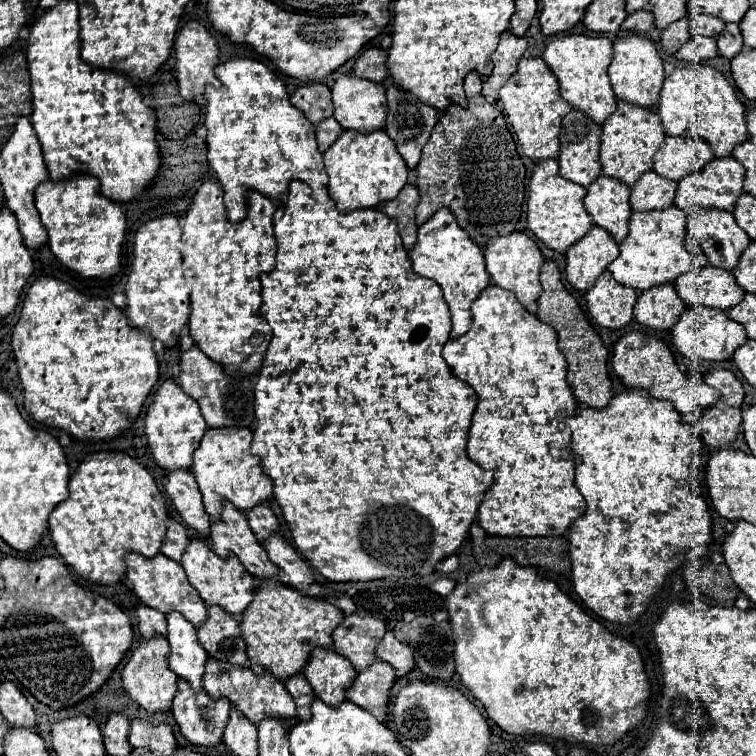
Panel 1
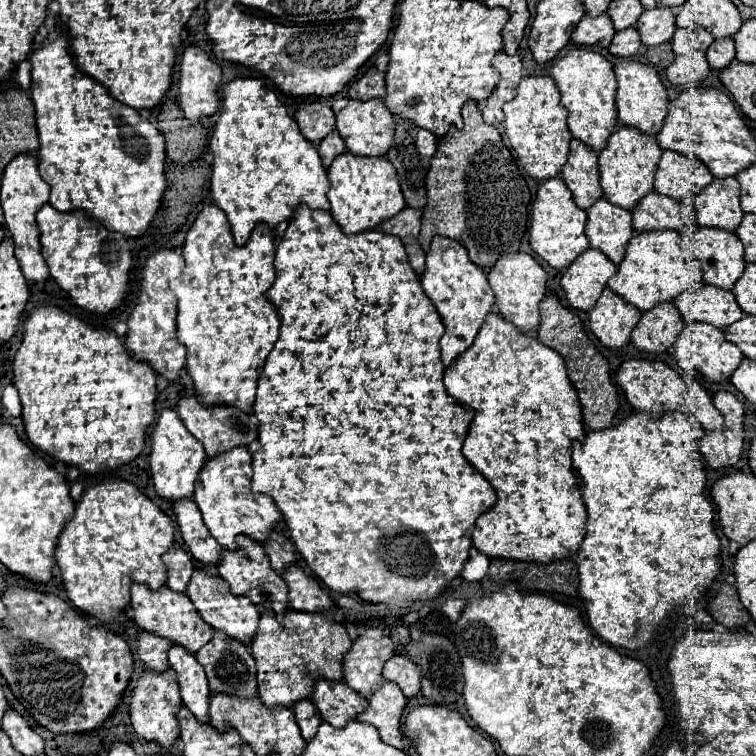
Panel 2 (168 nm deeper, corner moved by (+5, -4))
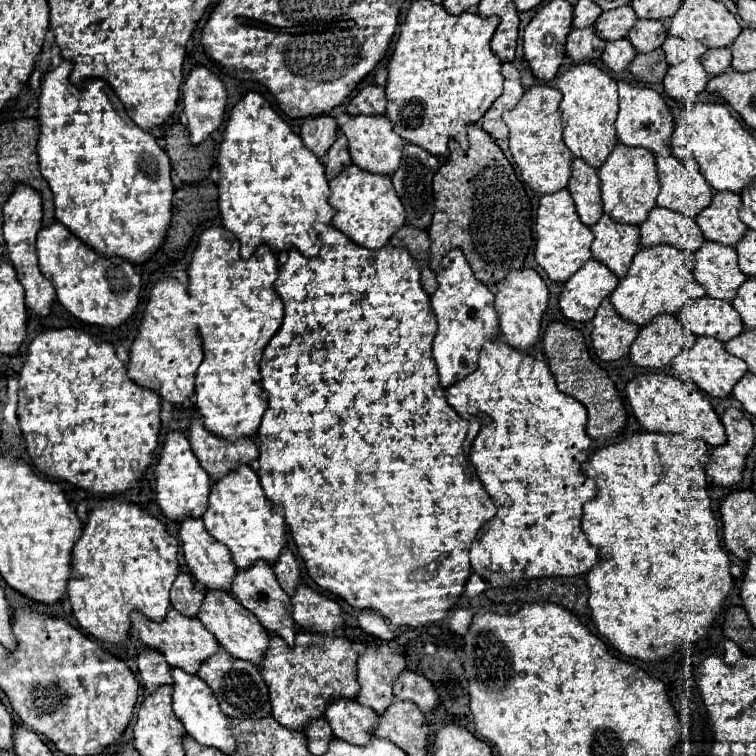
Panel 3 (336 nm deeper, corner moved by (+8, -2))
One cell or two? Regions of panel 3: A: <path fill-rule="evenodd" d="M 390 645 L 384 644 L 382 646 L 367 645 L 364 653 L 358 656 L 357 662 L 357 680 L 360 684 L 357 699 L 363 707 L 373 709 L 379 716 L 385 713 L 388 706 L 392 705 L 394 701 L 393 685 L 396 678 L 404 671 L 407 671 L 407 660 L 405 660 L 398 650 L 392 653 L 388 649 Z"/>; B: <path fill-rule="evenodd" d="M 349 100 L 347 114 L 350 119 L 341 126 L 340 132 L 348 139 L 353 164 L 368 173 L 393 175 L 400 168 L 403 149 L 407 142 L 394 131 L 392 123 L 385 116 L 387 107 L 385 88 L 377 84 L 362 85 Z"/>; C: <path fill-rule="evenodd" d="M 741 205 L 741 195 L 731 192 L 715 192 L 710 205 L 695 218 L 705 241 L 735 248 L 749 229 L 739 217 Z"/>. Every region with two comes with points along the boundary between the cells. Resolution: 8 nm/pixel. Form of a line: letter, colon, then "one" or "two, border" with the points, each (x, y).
A: one
B: two, border (350, 116), (356, 114), (384, 116)
C: one

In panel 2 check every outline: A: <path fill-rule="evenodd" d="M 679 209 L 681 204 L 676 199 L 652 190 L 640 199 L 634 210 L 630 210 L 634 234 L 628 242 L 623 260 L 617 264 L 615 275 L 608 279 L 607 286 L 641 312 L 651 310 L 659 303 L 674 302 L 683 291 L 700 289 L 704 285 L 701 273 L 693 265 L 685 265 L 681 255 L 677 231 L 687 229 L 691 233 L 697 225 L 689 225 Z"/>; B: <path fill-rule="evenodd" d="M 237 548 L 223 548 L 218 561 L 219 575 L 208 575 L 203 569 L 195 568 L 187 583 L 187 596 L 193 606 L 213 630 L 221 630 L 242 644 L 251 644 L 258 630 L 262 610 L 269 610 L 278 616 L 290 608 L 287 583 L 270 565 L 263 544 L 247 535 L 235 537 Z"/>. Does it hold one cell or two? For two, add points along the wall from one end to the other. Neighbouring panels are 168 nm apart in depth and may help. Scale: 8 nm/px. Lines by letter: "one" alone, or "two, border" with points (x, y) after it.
A: two, border (634, 231), (663, 228), (672, 228), (676, 231)
B: two, border (219, 574), (235, 594), (246, 596), (261, 610)

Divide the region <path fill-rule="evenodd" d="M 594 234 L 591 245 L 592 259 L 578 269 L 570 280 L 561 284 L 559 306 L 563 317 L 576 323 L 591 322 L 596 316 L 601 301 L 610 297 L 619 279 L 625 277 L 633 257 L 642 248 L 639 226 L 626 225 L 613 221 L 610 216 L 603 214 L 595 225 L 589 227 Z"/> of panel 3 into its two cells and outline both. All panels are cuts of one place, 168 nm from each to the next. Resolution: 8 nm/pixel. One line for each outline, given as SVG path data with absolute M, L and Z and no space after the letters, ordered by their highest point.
M603 214L601 219L589 228L594 234L592 259L607 265L618 280L625 277L633 257L642 248L639 226L618 223Z
M590 259L570 277L570 280L561 284L559 306L563 317L576 323L591 322L591 319L596 316L601 301L610 297L618 283L618 277L612 274L607 265Z

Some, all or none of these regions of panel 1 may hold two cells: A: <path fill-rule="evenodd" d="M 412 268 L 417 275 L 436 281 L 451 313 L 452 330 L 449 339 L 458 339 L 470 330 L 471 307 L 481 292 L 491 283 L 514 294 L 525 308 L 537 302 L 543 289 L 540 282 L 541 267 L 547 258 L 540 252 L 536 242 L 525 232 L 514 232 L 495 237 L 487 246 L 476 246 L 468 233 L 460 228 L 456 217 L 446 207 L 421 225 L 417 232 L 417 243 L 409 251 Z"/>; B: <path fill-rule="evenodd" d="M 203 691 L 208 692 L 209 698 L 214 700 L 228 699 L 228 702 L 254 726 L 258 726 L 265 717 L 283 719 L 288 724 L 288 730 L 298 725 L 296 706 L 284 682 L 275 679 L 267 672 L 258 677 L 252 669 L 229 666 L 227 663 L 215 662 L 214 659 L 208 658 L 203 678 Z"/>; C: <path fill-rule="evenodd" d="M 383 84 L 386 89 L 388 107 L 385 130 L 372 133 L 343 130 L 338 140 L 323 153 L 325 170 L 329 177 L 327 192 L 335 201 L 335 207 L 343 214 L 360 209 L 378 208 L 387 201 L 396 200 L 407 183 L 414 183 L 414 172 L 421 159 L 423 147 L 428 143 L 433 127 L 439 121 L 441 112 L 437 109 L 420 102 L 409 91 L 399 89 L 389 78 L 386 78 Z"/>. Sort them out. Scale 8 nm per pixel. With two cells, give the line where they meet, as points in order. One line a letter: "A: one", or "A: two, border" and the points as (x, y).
A: two, border (482, 249), (485, 269), (492, 282)
B: one
C: two, border (385, 130), (409, 172), (410, 182)

